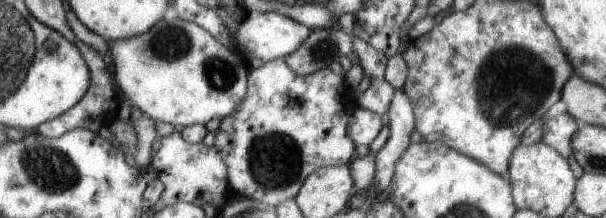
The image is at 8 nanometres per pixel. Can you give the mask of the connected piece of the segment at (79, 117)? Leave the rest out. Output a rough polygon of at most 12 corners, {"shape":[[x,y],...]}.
{"shape":[[80,40],[91,72],[86,94],[36,132],[58,138],[110,126],[122,103],[102,55]]}

